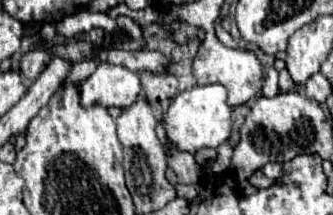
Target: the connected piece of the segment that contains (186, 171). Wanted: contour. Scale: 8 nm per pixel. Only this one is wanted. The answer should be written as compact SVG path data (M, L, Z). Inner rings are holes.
M171 148L171 156L167 158L167 162L169 162L169 168L175 170L179 184L197 184L199 182L199 164L195 162L195 158L191 154Z

